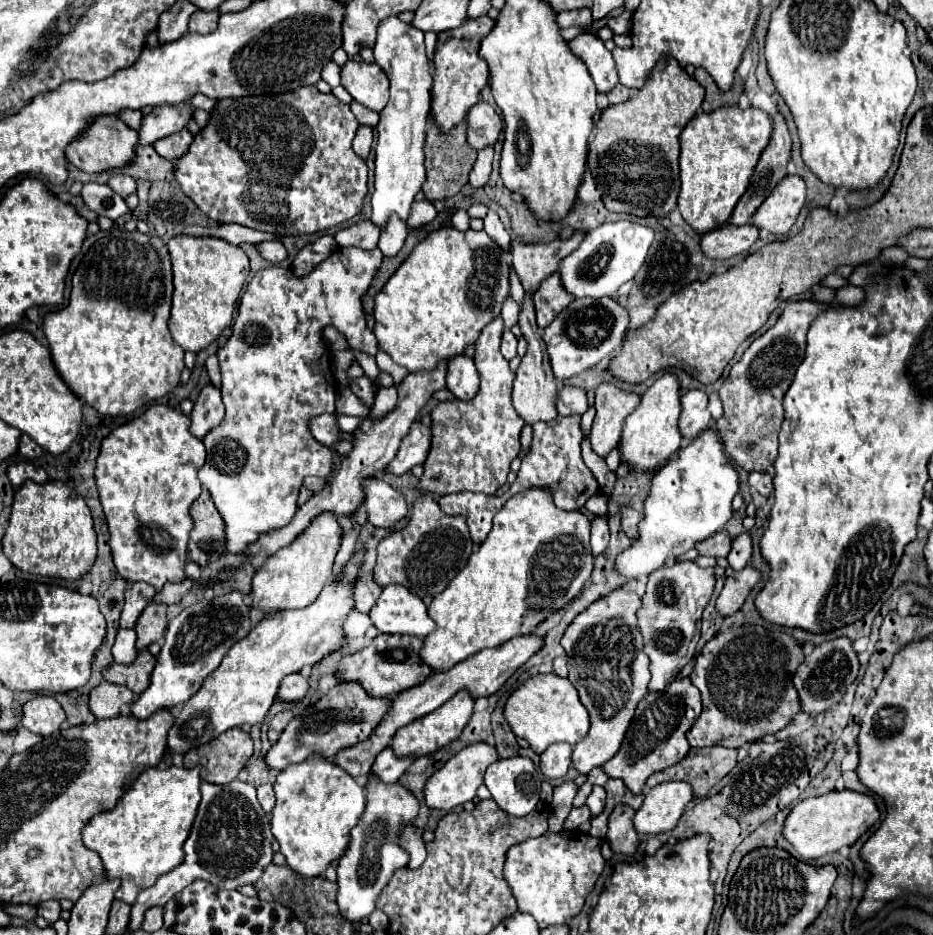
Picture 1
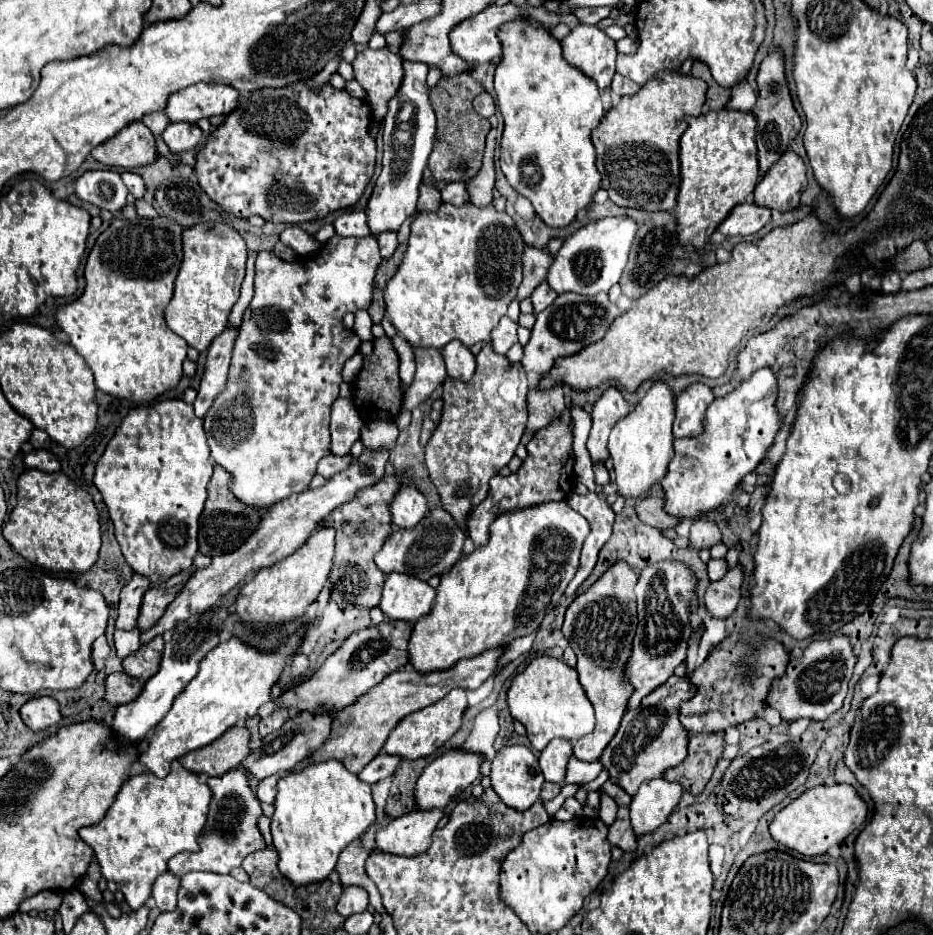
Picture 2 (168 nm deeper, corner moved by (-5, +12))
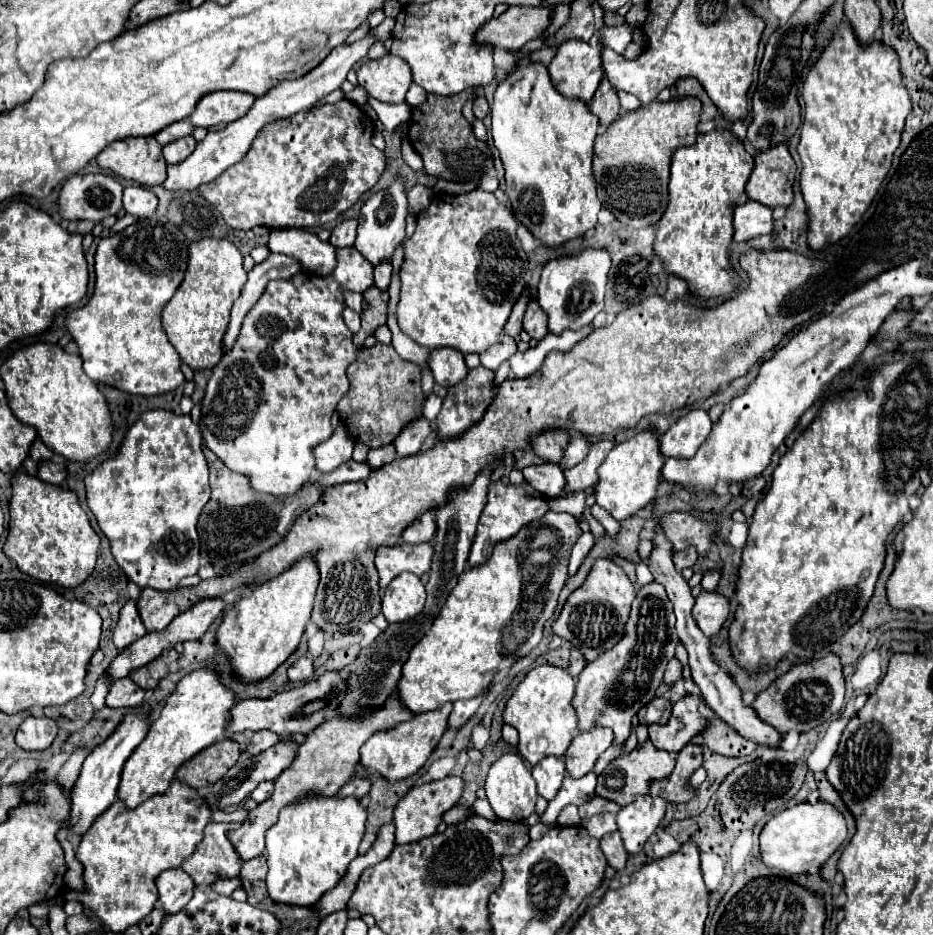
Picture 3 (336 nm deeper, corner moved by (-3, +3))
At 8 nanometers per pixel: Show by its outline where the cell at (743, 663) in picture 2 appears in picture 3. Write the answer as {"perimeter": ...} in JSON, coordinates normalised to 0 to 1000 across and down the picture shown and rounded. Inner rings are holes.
{"perimeter":[[[735,744],[729,747],[718,761],[718,768],[714,774],[695,774],[697,791],[703,800],[714,804],[729,804],[737,796],[737,791],[755,781],[759,774],[757,768],[748,764],[748,751],[750,744]]]}

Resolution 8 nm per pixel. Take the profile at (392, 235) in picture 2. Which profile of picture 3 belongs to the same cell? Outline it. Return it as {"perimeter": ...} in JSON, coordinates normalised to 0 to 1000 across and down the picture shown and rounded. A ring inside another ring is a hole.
{"perimeter":[[[409,280],[409,282],[405,282],[403,287],[401,287],[401,306],[405,308],[405,310],[416,310],[416,306],[418,306],[418,295],[420,295],[420,282],[418,280]]]}

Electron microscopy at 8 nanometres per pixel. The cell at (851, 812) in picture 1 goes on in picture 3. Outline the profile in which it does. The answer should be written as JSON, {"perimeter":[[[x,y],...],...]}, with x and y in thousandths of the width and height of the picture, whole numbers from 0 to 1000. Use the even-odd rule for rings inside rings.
{"perimeter":[[[860,858],[840,868],[827,873],[815,890],[815,913],[823,928],[836,930],[842,937],[862,935],[866,928],[879,928],[907,898],[907,877],[905,873],[885,858]]]}

